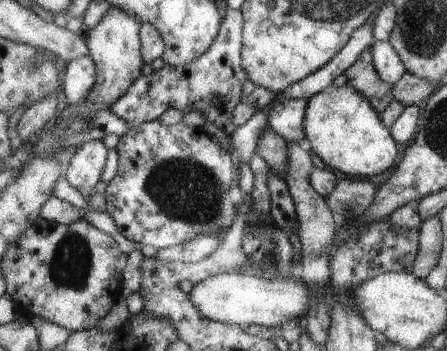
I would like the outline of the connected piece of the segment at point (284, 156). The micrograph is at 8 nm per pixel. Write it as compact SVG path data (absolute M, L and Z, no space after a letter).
M270 126L258 143L258 154L279 177L287 177L290 168L290 144Z

